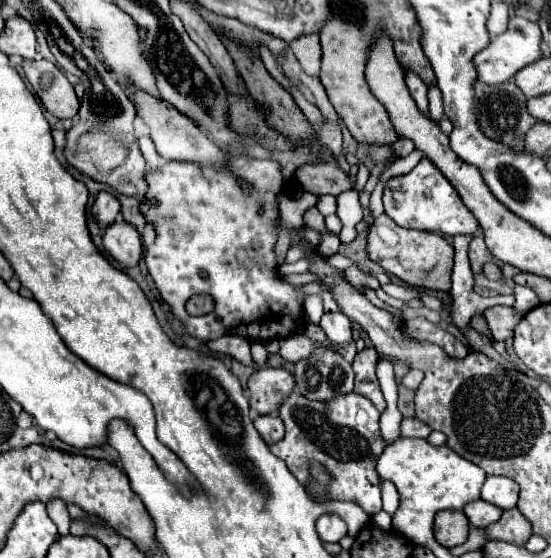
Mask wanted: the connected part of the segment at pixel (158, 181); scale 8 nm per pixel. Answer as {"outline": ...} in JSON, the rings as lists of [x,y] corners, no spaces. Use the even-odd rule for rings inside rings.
{"outline":[[[225,150],[233,174],[241,174],[245,182],[253,182],[253,190],[247,190],[225,170],[209,170],[209,166],[193,166],[193,162],[165,162],[157,170],[147,170],[147,194],[139,200],[139,212],[155,228],[155,240],[145,250],[147,270],[161,294],[161,300],[169,304],[171,314],[183,324],[185,332],[197,340],[215,340],[221,336],[241,336],[249,342],[267,342],[273,338],[287,338],[299,330],[303,316],[303,286],[285,282],[279,274],[275,256],[277,242],[277,200],[287,184],[281,174],[281,166],[269,158],[237,158]],[[207,272],[207,276],[199,276]],[[195,294],[209,294],[215,300],[215,310],[205,316],[189,316],[185,302]]]}

